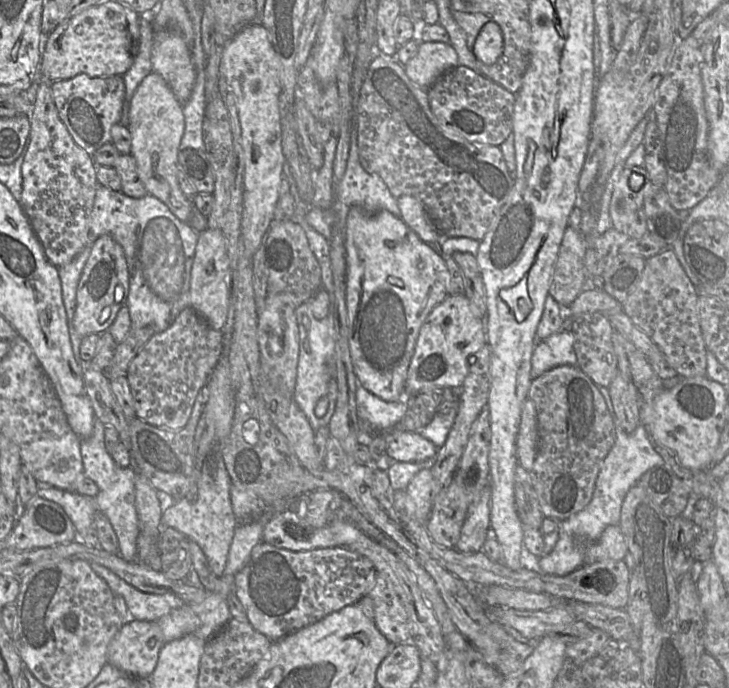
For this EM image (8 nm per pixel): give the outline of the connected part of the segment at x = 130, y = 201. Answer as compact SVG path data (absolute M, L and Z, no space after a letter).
M98 185L90 217L88 243L70 263L59 268L70 340L75 358L82 367L86 364L80 357L82 337L74 327L77 287L92 243L105 234L110 235L124 252L129 273L127 307L133 329L150 327L154 334L161 333L182 310L191 307L191 268L199 233L180 221L164 203L150 194L132 198L121 191Z

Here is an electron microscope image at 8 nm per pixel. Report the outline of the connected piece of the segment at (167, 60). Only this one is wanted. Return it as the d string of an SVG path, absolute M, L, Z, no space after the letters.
M152 13L140 15L139 29L142 20L148 21L155 34L150 52L152 72L161 76L178 101L184 104L195 84L192 52L179 33L170 28L155 29Z

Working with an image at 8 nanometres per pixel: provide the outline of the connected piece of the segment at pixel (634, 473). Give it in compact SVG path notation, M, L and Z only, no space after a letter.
M601 385L597 387L606 401L616 427L615 444L601 465L591 502L580 512L558 522L559 538L555 547L550 554L537 559L537 570L545 574L566 576L586 565L587 547L595 543L608 526L620 524L621 507L628 491L639 483L649 469L665 463L656 451L643 423L640 422L633 432L626 433L616 417L608 388Z

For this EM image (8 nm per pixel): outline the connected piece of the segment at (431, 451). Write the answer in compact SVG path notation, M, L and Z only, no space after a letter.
M396 432L388 436L385 454L396 461L422 462L433 460L438 447L418 433Z

